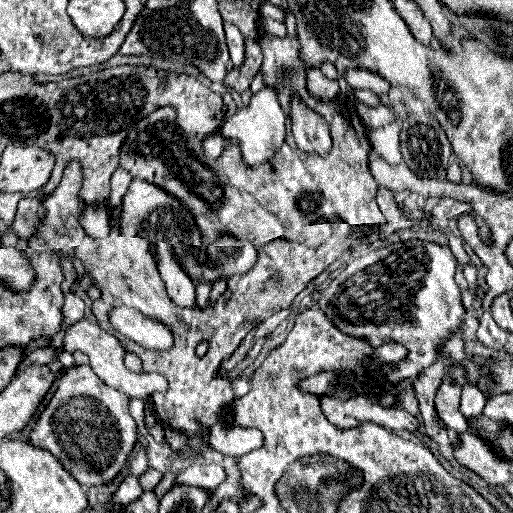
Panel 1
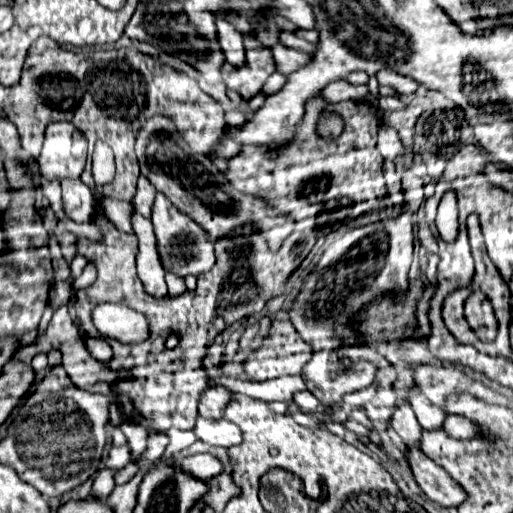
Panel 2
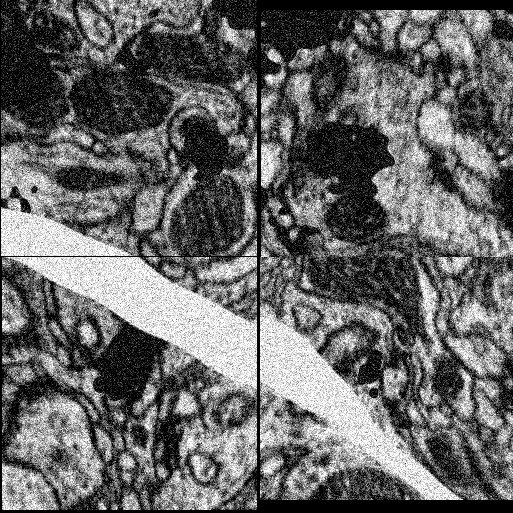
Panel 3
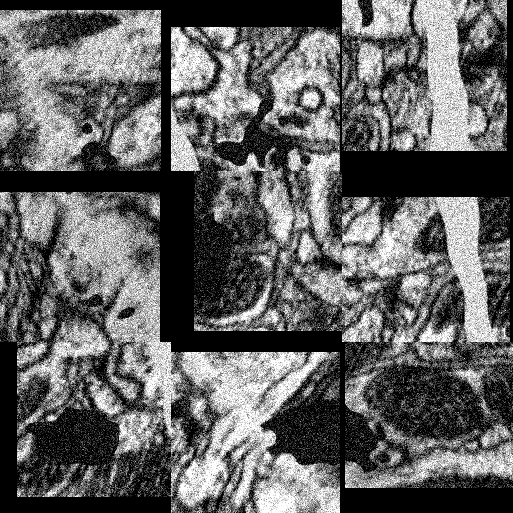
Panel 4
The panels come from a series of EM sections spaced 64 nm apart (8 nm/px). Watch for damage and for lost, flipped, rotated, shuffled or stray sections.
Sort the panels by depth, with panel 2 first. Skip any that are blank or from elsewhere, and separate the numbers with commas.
2, 1, 3, 4

